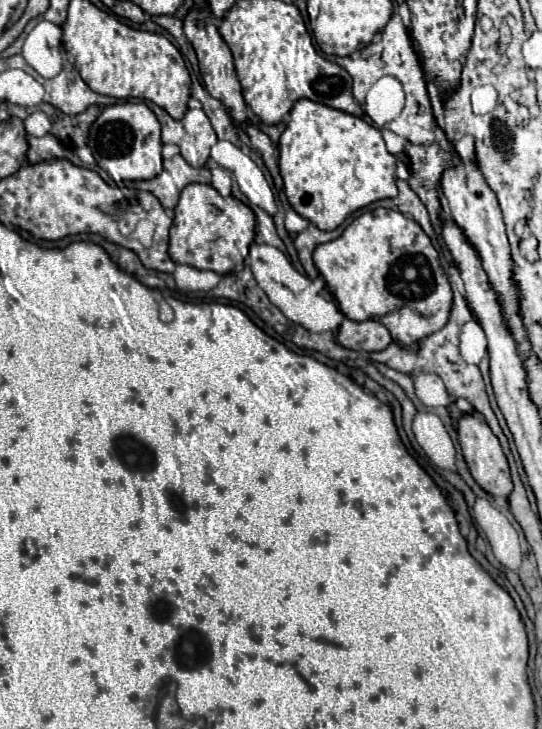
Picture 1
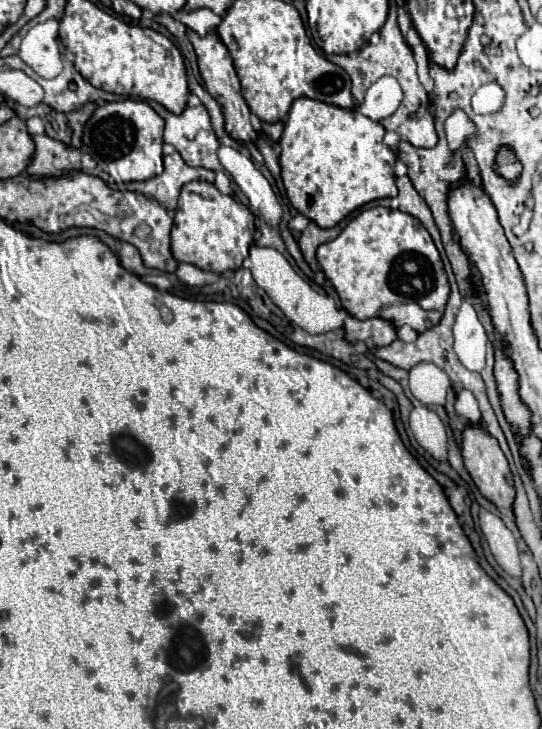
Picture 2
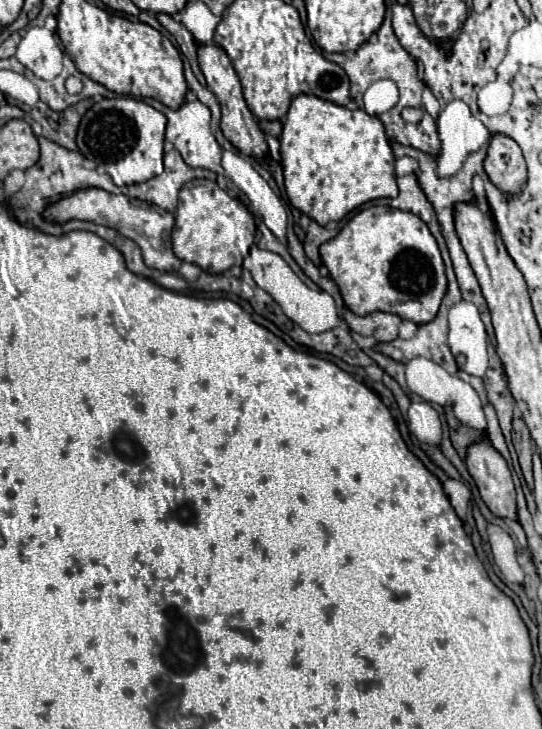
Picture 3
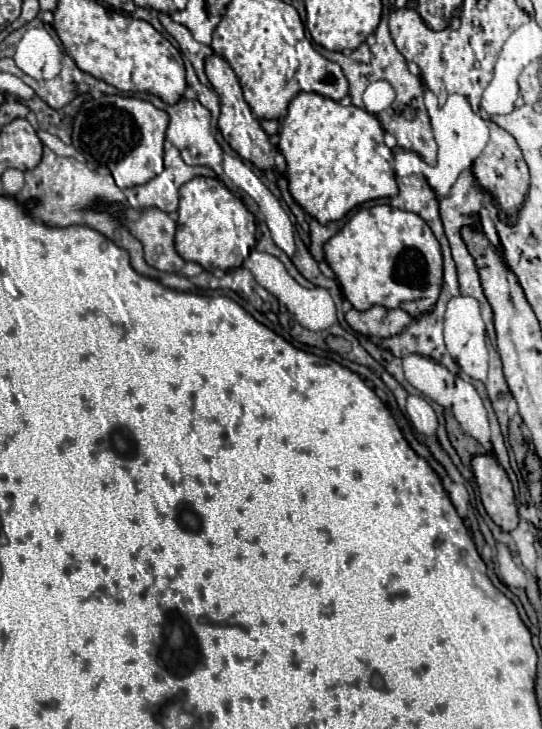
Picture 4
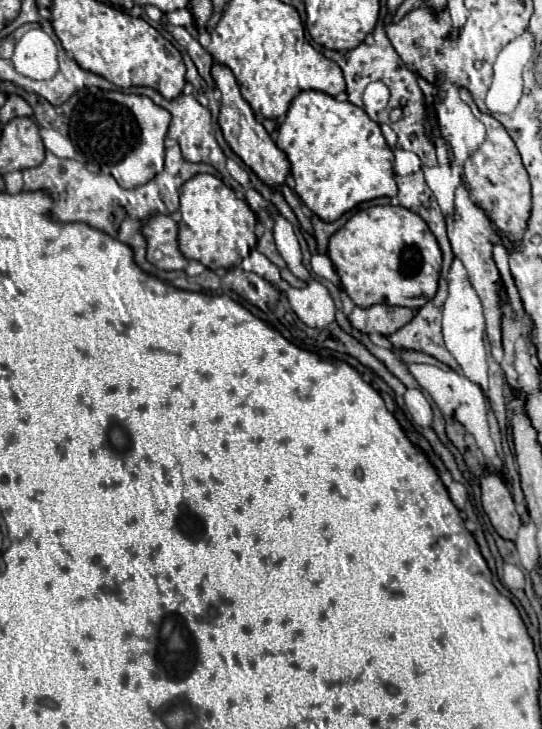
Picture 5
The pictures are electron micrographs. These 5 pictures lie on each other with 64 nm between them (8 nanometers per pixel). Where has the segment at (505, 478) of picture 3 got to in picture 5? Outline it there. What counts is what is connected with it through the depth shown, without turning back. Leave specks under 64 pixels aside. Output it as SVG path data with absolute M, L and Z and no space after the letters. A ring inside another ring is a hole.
M484 472L480 476L480 490L482 490L484 512L488 514L496 532L502 538L514 540L522 522L518 512L514 510L514 500L504 478L496 472Z

